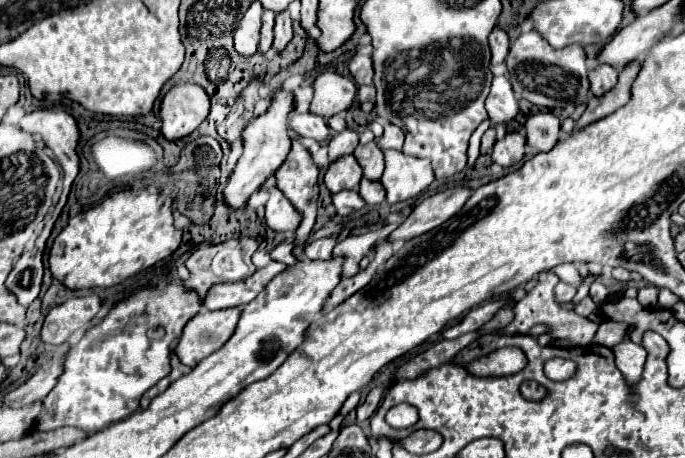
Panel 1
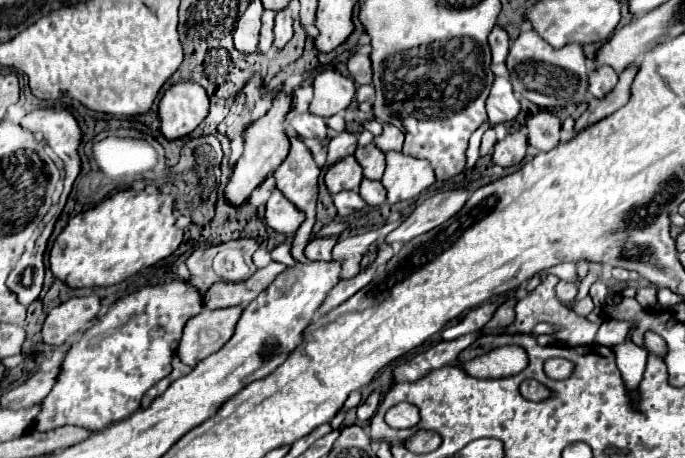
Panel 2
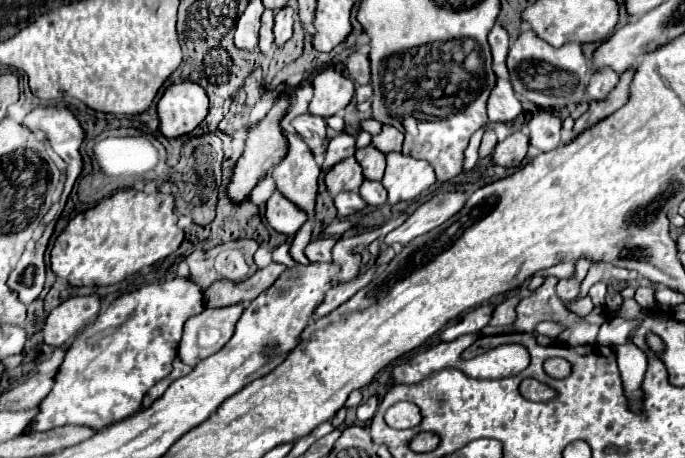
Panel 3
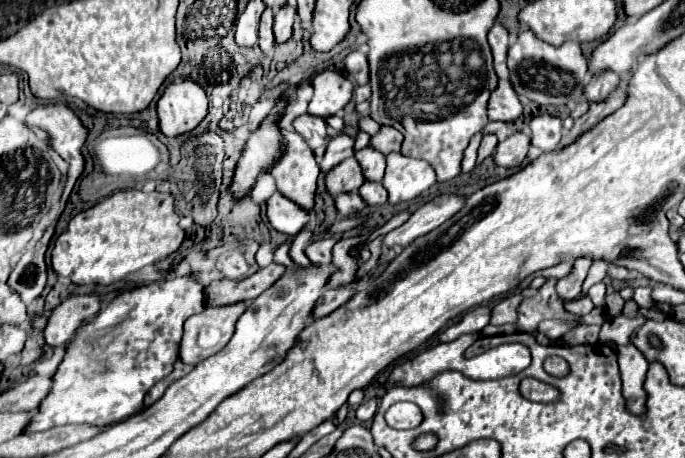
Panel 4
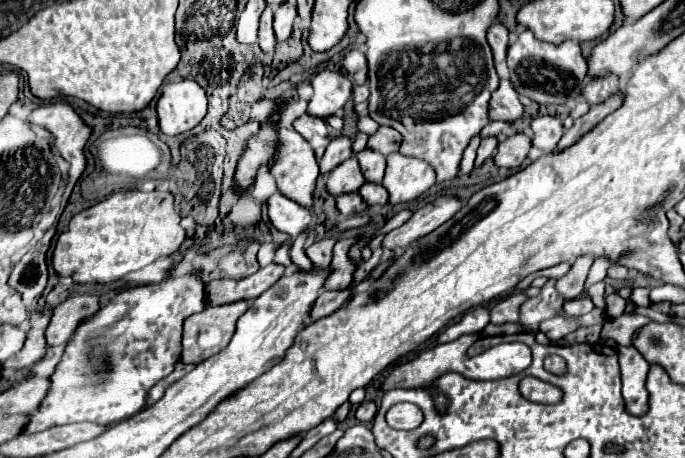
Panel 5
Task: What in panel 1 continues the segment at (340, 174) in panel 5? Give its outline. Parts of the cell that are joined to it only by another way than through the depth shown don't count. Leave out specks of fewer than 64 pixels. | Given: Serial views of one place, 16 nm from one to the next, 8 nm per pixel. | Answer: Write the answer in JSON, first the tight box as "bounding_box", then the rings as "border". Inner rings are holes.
{"bounding_box":[324,156,362,194],"border":[[[342,156],[340,160],[334,160],[326,174],[324,174],[324,184],[326,188],[334,194],[340,190],[350,190],[350,188],[358,188],[358,182],[362,178],[362,168],[358,166],[354,156]]]}

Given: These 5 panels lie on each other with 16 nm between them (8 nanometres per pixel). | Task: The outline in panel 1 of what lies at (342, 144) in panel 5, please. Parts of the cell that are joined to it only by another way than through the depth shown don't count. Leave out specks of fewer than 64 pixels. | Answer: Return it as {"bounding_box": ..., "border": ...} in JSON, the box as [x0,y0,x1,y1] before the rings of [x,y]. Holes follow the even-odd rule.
{"bounding_box":[328,128,360,160],"border":[[[346,128],[346,130],[340,132],[340,134],[336,134],[336,136],[330,140],[330,146],[328,146],[328,150],[330,150],[330,160],[340,158],[342,154],[352,154],[354,148],[356,148],[356,144],[358,144],[358,138],[360,138],[360,134],[358,134],[356,130],[350,130],[350,128]]]}

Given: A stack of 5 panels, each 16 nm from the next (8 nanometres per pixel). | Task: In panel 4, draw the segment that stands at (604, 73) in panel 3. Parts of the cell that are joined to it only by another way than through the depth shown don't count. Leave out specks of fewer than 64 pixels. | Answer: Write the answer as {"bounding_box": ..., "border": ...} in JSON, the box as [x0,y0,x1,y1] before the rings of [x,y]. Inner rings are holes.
{"bounding_box":[584,70,618,102],"border":[[[612,70],[592,74],[590,82],[584,88],[584,94],[590,102],[600,102],[600,100],[606,100],[606,96],[616,88],[616,84],[618,84],[618,76]]]}

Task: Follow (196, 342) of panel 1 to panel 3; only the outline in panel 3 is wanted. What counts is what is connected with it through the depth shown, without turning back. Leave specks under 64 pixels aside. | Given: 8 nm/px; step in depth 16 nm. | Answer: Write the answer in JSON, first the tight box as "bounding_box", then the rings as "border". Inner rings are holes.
{"bounding_box":[178,304,244,366],"border":[[[242,304],[226,308],[204,308],[184,324],[184,336],[178,344],[178,358],[196,366],[200,360],[218,352],[234,334],[234,326],[244,312]]]}

